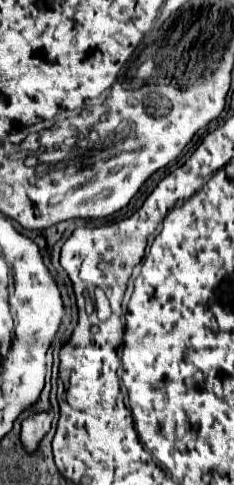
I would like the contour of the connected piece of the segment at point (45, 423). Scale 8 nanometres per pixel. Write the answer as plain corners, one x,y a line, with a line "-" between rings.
46,412
34,414
22,422
20,440
22,440
26,454
34,454
38,450
42,438
48,434
48,430
50,430
50,416

